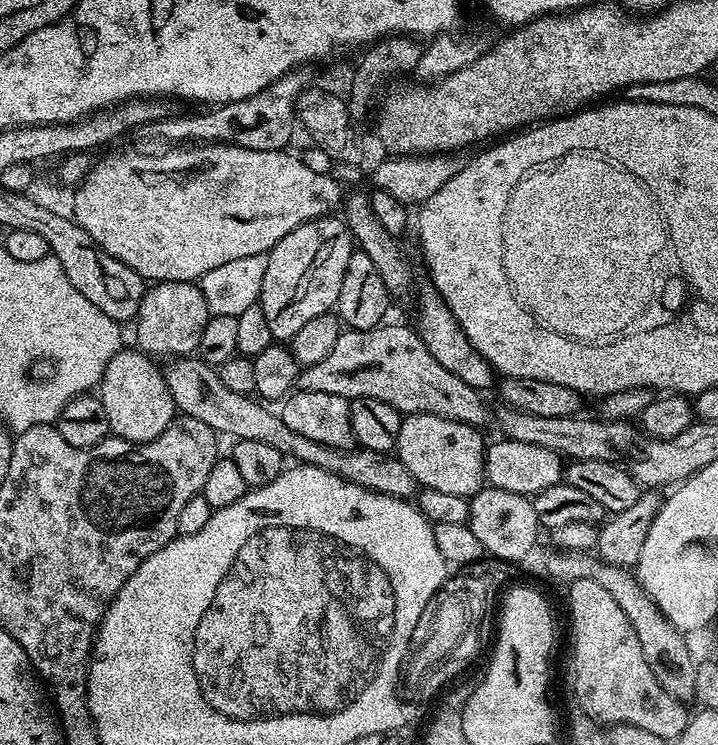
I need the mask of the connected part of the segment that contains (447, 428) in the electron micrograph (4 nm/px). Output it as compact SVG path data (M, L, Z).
M414 412L401 419L395 455L406 466L406 470L414 474L417 485L430 490L443 490L446 494L471 498L486 484L484 434L472 424L442 418L438 414Z

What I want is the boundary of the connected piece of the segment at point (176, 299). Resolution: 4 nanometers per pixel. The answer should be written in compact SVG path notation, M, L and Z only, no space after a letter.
M161 280L153 283L145 291L140 308L134 317L137 340L135 343L139 351L147 352L153 358L161 358L160 356L179 358L193 355L202 342L202 330L206 330L209 315L206 298L202 294L199 283L191 280L186 282Z

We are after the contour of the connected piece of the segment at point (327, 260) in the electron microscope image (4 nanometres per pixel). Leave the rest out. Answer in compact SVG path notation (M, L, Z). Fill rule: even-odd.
M335 215L320 216L317 220L311 220L290 230L290 234L282 238L282 242L272 247L272 251L267 253L266 278L262 278L262 290L258 303L262 314L266 314L266 322L270 325L273 341L291 341L292 336L298 334L302 326L306 326L306 322L318 318L318 314L326 314L335 309L338 290L342 290L342 278L346 278L346 266L350 262L353 251L352 233L349 232L344 220Z

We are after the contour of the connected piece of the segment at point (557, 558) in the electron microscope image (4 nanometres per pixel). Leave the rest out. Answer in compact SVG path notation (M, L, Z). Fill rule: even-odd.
M552 550L548 556L548 572L556 580L593 580L598 582L598 586L602 586L602 590L610 590L610 598L614 598L614 602L622 606L626 618L630 618L634 634L638 634L638 642L642 642L642 654L646 657L650 670L654 670L654 678L658 678L658 682L675 700L695 701L694 674L698 660L697 657L692 657L692 652L684 641L687 640L685 633L675 628L660 613L658 606L644 592L644 587L637 582L635 575L627 567L607 564L592 552L565 554L560 550Z

